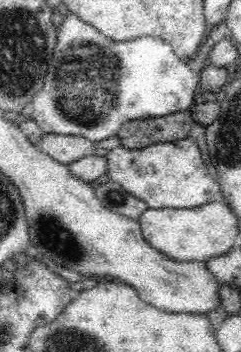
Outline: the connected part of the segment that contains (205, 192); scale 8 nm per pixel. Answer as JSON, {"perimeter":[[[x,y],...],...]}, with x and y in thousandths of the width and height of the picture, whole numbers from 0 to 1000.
{"perimeter":[[[784,389],[722,403],[676,403],[672,409],[631,412],[602,423],[539,423],[481,418],[440,440],[444,497],[461,517],[481,517],[506,528],[527,548],[598,571],[627,594],[784,594],[851,582],[867,574],[921,574],[905,517],[888,511],[871,491],[876,483],[838,452],[822,412]]]}

